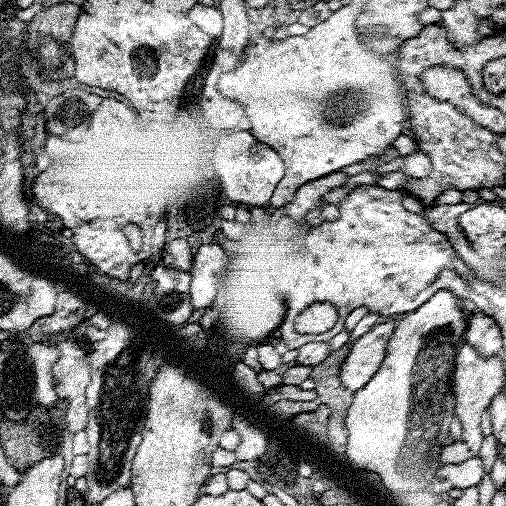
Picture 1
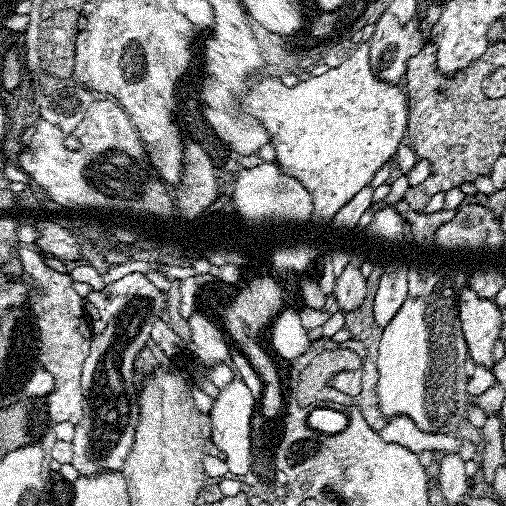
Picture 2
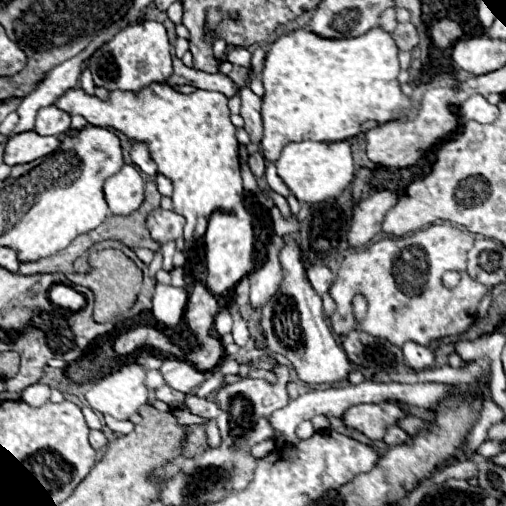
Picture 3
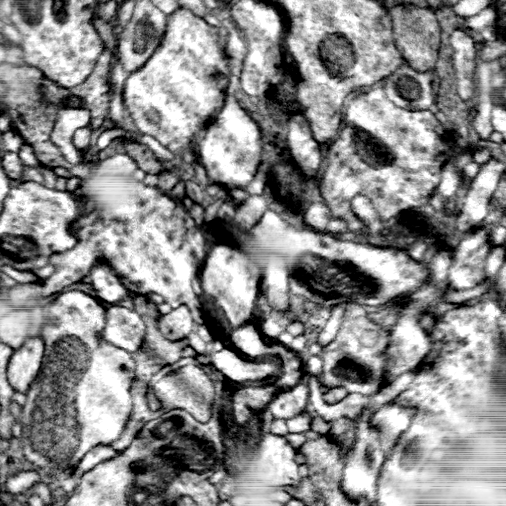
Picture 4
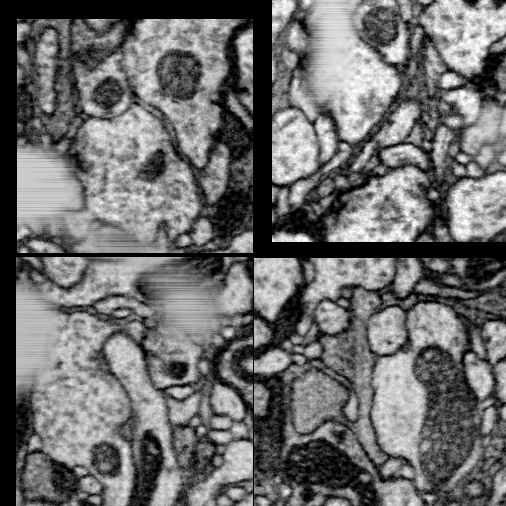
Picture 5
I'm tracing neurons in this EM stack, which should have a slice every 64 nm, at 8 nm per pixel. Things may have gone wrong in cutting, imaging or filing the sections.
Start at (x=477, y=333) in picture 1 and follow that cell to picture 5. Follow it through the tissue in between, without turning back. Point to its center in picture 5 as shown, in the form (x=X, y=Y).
(x=496, y=334)

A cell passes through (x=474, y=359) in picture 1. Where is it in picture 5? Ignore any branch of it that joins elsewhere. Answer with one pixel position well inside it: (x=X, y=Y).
(x=479, y=374)

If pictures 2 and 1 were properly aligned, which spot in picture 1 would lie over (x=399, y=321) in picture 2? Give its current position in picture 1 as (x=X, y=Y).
(x=374, y=386)

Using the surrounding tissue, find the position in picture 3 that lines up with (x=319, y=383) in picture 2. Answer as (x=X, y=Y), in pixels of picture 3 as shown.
(x=110, y=290)

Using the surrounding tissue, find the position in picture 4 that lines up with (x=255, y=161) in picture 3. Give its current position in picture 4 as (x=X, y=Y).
(x=188, y=194)

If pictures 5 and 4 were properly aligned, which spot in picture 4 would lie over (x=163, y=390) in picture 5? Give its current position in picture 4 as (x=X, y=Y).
(x=356, y=393)

